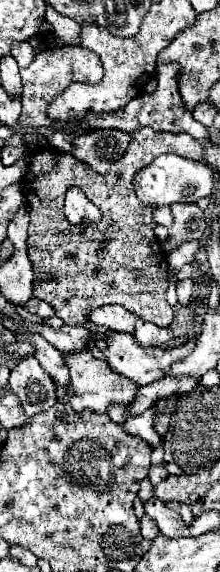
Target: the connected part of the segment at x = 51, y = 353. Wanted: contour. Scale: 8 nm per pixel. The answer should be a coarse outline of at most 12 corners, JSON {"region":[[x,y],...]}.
{"region":[[16,334],[36,346],[38,362],[56,384],[70,384],[62,352],[38,334]]}

